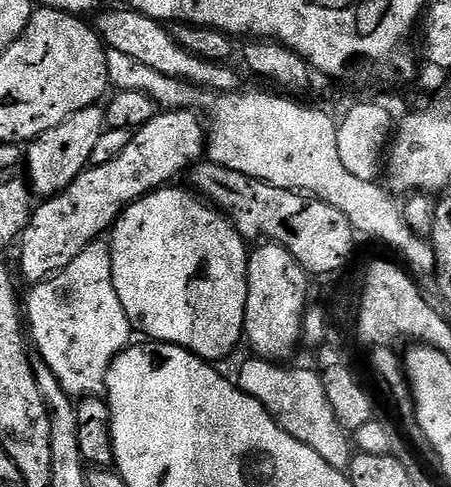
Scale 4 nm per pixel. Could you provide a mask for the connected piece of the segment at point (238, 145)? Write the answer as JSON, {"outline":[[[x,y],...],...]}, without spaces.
{"outline":[[[228,92],[216,95],[212,99],[215,101],[211,104],[211,124],[209,120],[209,139],[205,149],[206,159],[210,163],[237,170],[249,178],[278,188],[288,188],[291,192],[302,192],[314,196],[317,200],[324,200],[329,206],[341,210],[341,214],[345,214],[345,218],[351,220],[356,233],[363,235],[364,232],[365,235],[388,244],[393,251],[400,252],[408,260],[408,265],[434,265],[435,255],[430,243],[415,234],[406,224],[402,207],[399,204],[395,205],[396,197],[382,183],[356,178],[354,174],[349,174],[349,170],[345,170],[341,154],[337,154],[339,129],[334,119],[331,121],[325,113],[318,112],[315,108],[294,104],[291,101],[294,99],[283,94],[270,96],[267,92],[245,92]]]}

